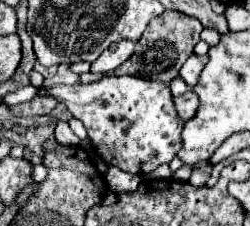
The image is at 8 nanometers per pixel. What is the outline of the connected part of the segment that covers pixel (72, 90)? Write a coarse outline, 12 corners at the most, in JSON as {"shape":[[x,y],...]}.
{"shape":[[137,76],[41,88],[97,154],[149,174],[181,150],[167,84]]}

